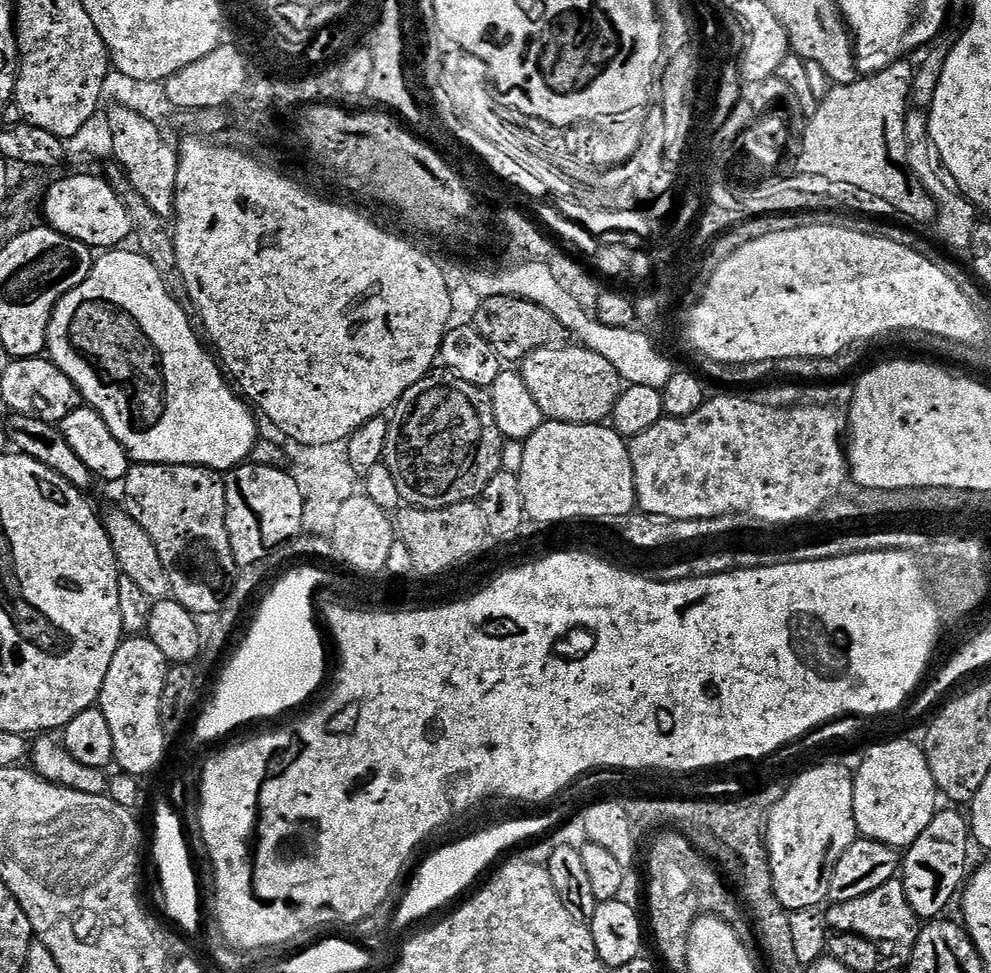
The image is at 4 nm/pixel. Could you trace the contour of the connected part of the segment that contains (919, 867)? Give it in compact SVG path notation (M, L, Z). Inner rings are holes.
M941 809L926 830L908 846L902 858L900 878L904 881L907 901L919 919L937 919L945 913L954 894L959 893L968 874L968 846L971 844L967 817L954 810Z

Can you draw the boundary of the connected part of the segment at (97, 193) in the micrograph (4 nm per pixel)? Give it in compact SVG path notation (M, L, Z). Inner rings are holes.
M64 176L47 185L42 220L58 234L69 236L93 250L112 250L133 235L132 219L111 183L100 176Z

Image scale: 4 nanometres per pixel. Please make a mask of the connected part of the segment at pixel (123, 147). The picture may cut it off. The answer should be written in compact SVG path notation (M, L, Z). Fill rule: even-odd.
M116 108L107 113L110 131L113 135L114 160L121 164L123 175L132 183L132 188L146 198L146 206L154 210L154 214L165 218L173 215L176 207L176 183L178 182L177 149L172 148L160 137L161 125L150 121L137 110L132 108Z

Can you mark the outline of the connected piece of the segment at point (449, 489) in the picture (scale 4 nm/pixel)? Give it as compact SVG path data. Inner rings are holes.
M429 374L423 376L414 386L410 386L410 390L406 390L406 394L402 394L402 398L397 402L396 407L391 409L390 419L388 421L389 434L386 438L386 446L384 450L383 464L390 470L390 474L394 474L394 482L398 485L398 494L402 494L404 504L413 508L445 508L446 506L454 506L461 504L467 500L475 501L482 495L487 483L494 478L496 472L499 472L504 460L504 445L506 439L500 432L498 424L494 418L494 406L489 393L485 389L477 385L471 385L470 382L462 381L453 374L445 374L446 376L436 376L437 374Z

